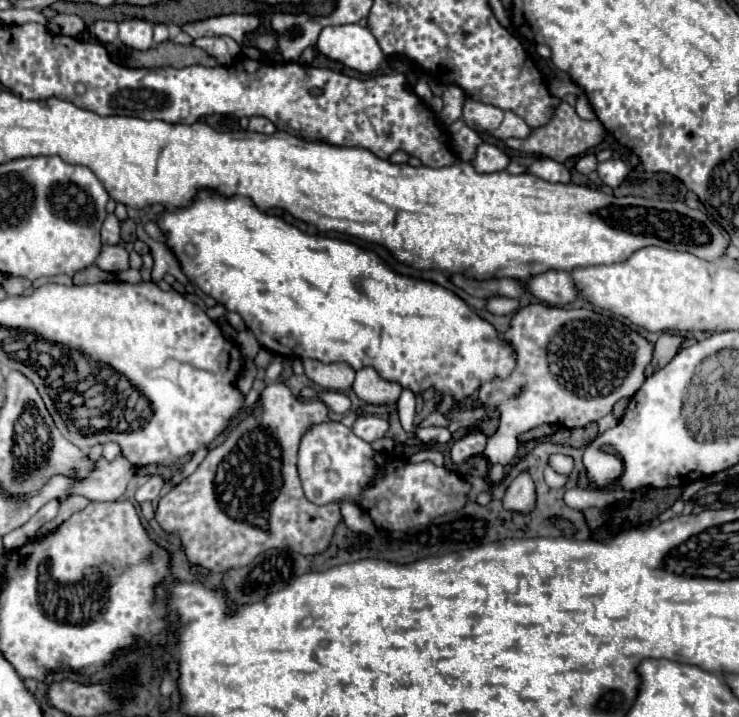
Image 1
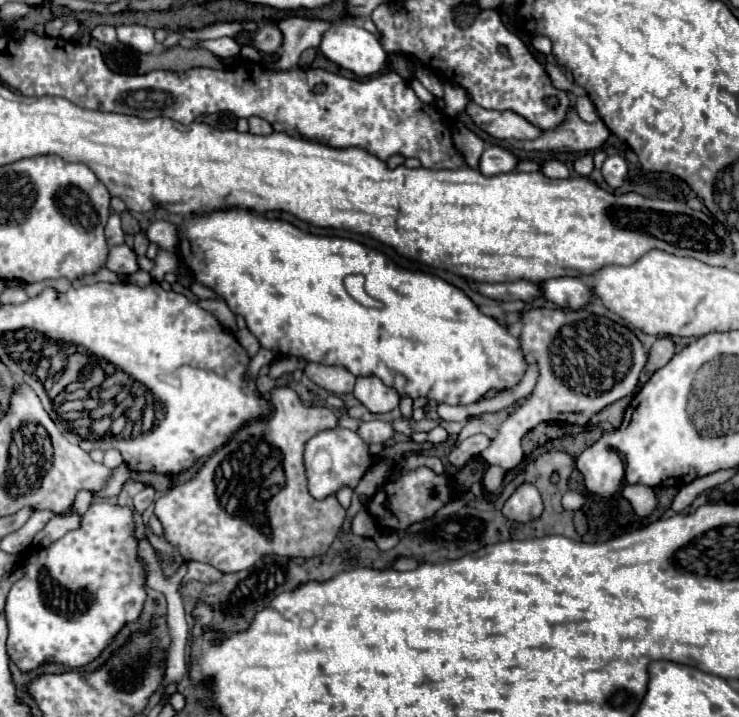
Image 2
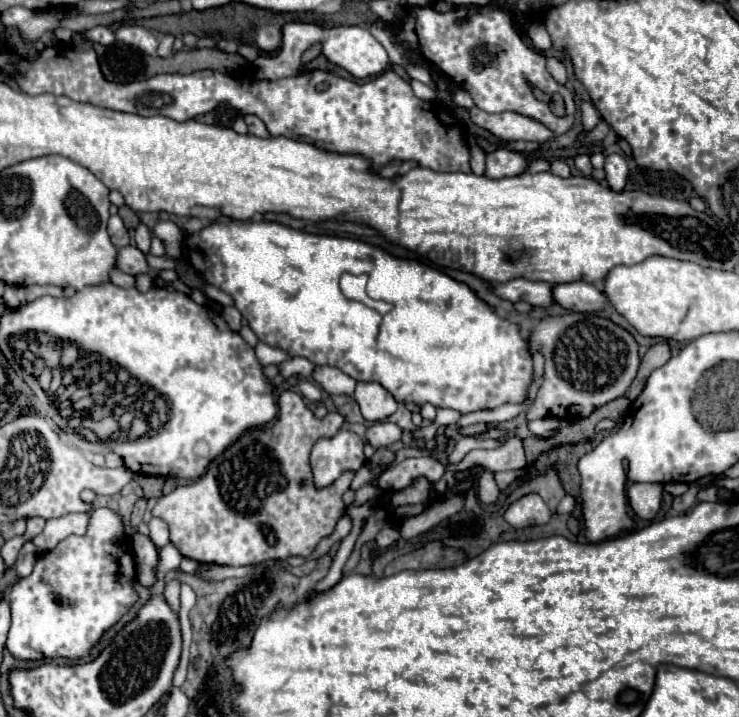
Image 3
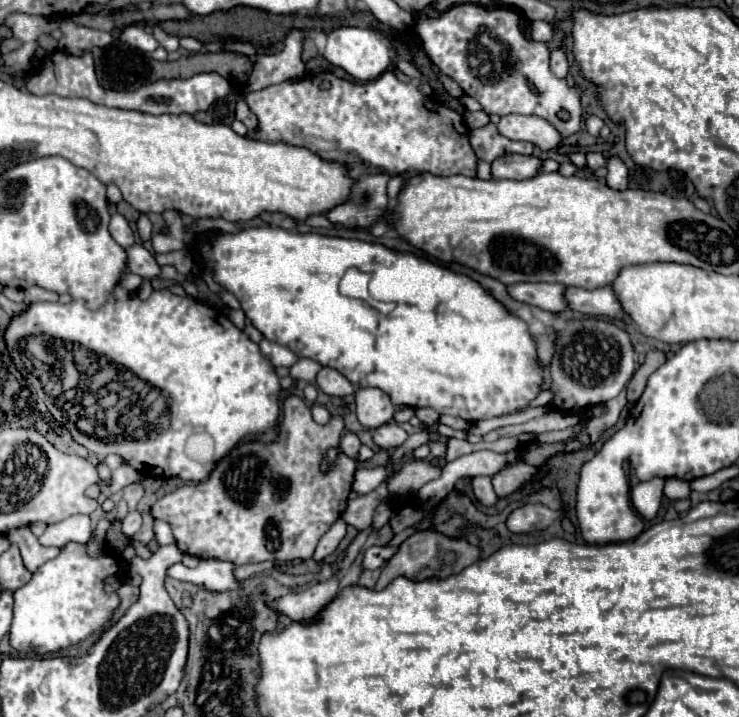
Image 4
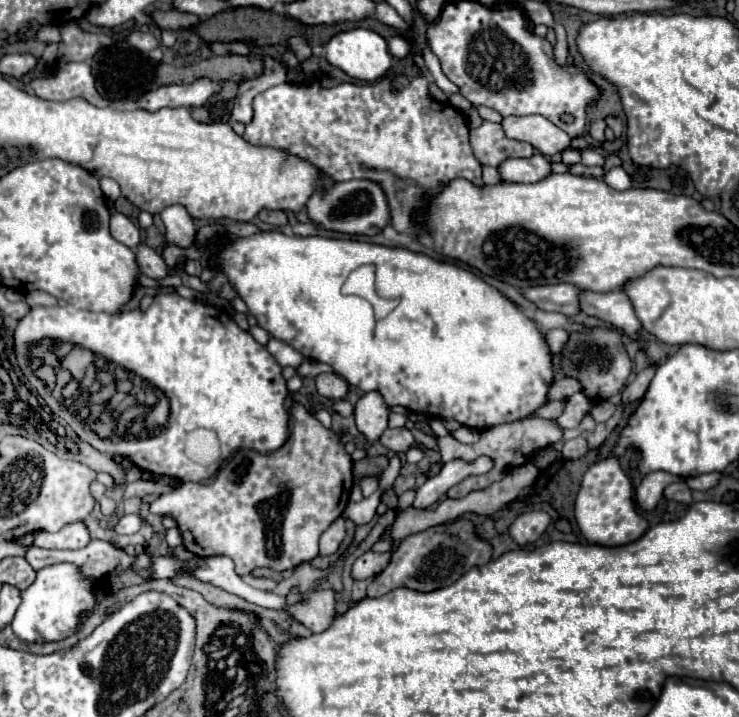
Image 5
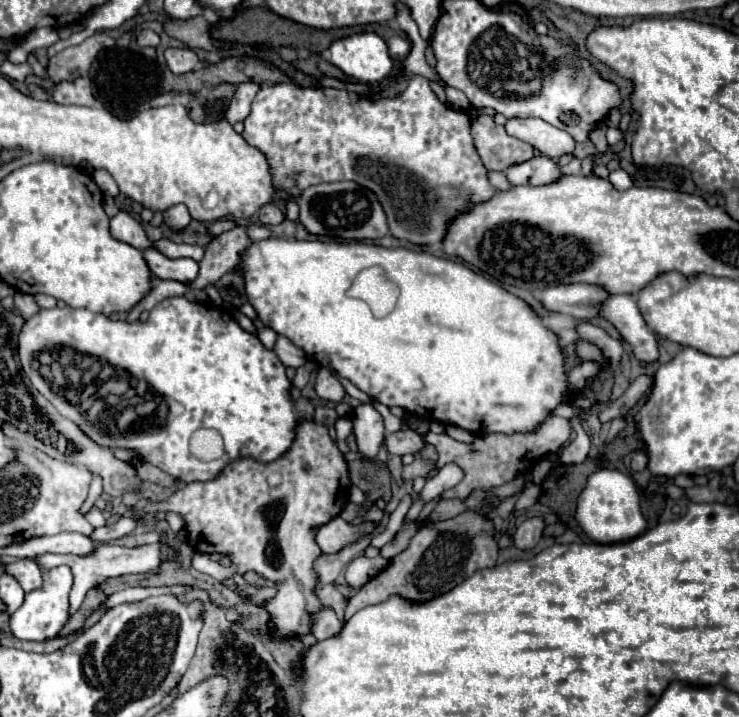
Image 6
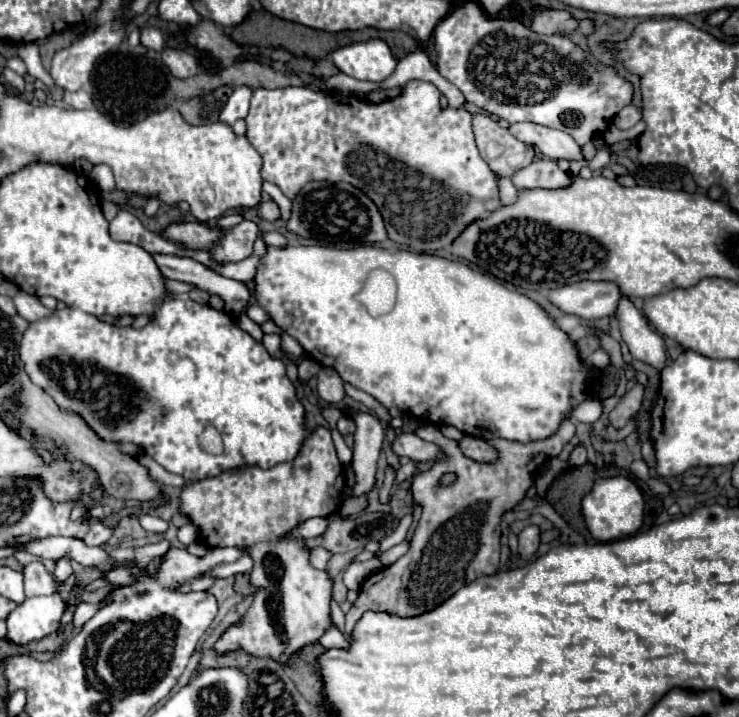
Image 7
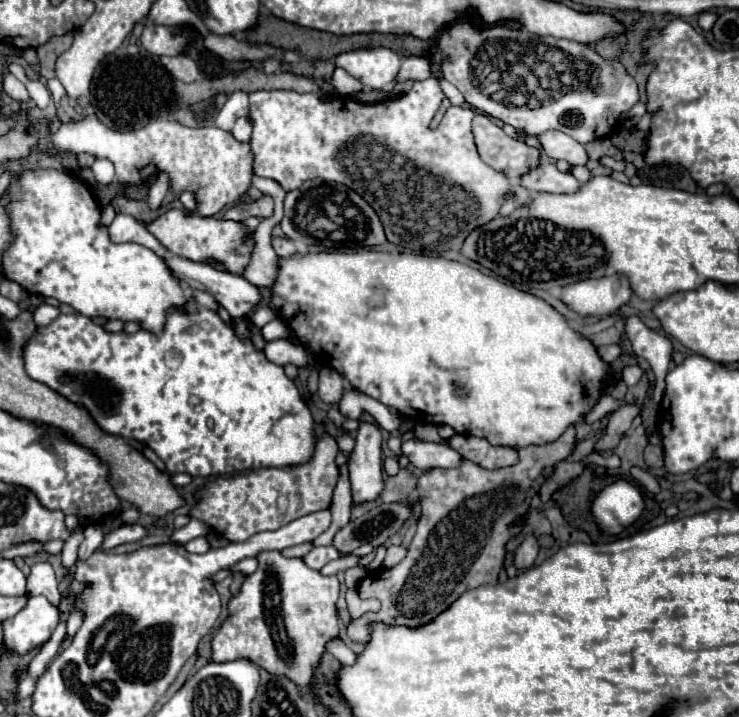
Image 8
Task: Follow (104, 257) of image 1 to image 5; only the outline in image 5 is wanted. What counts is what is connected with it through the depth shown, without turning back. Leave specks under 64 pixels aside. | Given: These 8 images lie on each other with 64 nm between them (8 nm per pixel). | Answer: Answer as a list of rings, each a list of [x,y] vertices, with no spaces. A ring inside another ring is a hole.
[[[140,244],[134,252],[136,252],[138,266],[140,266],[142,274],[146,274],[150,278],[158,278],[158,280],[168,278],[168,264],[156,250],[148,248],[146,244]]]

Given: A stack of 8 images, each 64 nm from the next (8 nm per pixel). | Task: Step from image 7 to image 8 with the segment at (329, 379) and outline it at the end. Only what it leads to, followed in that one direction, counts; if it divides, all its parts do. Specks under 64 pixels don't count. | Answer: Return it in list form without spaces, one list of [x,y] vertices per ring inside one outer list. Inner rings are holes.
[[[322,368],[320,370],[320,384],[318,384],[318,396],[326,404],[338,404],[344,390],[344,378],[334,368]]]

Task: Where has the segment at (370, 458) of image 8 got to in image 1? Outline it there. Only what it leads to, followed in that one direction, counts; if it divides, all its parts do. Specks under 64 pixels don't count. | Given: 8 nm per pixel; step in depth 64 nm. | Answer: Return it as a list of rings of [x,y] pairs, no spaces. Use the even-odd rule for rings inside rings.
[[[374,368],[358,370],[352,388],[360,400],[372,406],[392,406],[398,402],[400,392],[402,392],[400,384],[382,380]]]

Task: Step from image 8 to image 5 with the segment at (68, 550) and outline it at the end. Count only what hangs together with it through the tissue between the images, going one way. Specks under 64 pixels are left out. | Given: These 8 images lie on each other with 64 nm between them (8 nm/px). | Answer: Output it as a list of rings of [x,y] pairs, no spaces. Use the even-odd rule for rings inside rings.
[[[56,564],[38,570],[30,588],[22,592],[22,604],[12,618],[14,634],[24,642],[52,642],[66,638],[76,630],[80,612],[90,612],[94,606],[94,582],[78,574],[74,564]]]

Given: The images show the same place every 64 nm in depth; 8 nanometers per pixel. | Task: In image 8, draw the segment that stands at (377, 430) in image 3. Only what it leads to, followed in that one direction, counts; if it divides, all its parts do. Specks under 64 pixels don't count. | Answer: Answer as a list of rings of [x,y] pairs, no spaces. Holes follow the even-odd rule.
[[[424,440],[402,442],[402,454],[404,452],[406,452],[406,458],[410,460],[410,464],[424,472],[432,470],[432,468],[458,468],[464,460],[450,446],[436,444],[436,442],[424,442]]]

